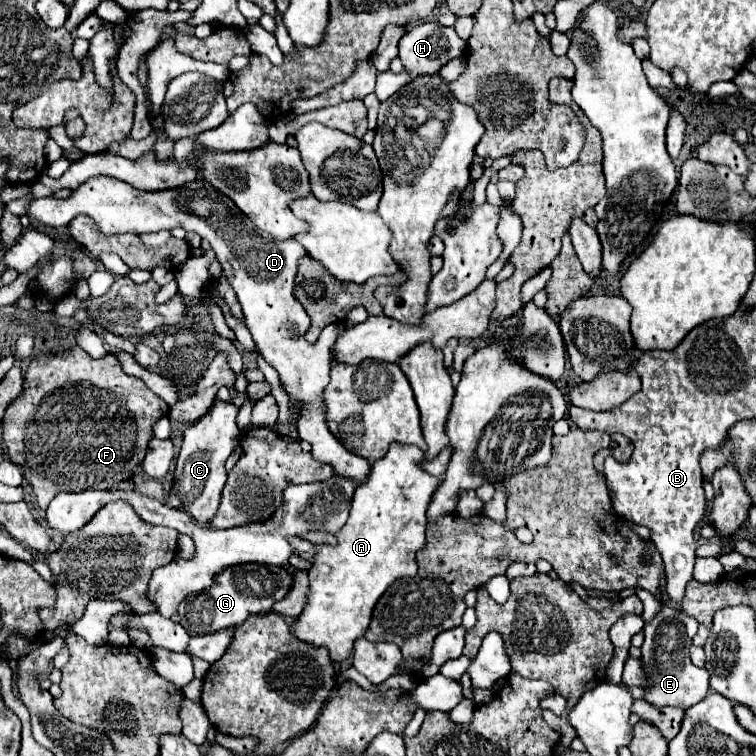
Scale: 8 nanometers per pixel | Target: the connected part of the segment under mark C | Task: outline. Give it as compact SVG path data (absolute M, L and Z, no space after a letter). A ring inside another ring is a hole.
M219 402L211 406L209 412L203 418L199 418L195 424L191 424L183 434L183 446L177 456L175 480L167 500L173 508L189 512L201 524L209 524L209 520L215 516L219 508L221 490L227 480L225 460L229 458L235 444L239 442L237 438L241 436L235 418L237 418L237 406Z

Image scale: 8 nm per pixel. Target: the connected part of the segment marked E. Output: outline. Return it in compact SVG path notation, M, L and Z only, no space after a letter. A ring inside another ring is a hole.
M665 604L663 610L653 618L651 624L643 628L645 642L641 646L641 662L645 672L647 686L643 700L655 708L675 706L675 708L691 708L709 692L709 672L705 668L693 666L689 660L689 646L691 638L697 634L697 622L691 616L685 616L677 606ZM683 654L683 666L681 666Z

